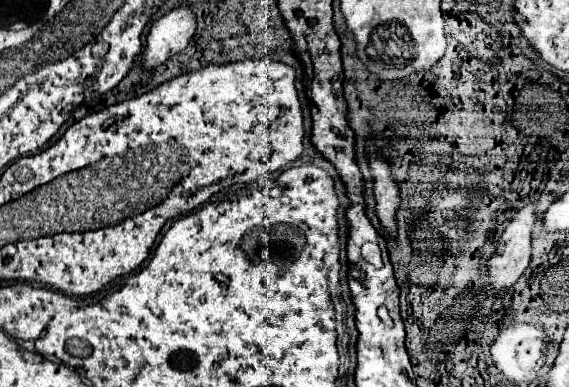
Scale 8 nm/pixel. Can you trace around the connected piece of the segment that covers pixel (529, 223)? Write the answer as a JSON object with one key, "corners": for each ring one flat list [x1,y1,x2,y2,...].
{"corners":[[531,202,517,210,509,226,505,228,499,246,489,260,489,276,491,276,491,288,489,296,493,296,497,290,513,286,519,276,525,272,531,260,531,232,539,220,537,214,537,202]]}

